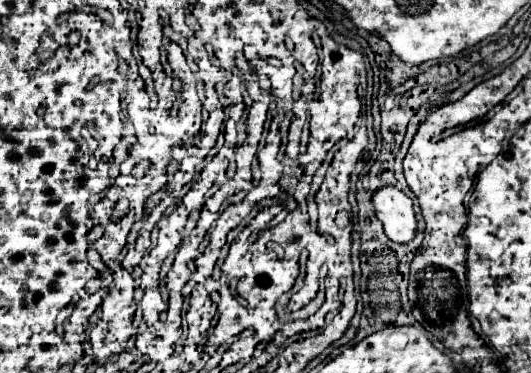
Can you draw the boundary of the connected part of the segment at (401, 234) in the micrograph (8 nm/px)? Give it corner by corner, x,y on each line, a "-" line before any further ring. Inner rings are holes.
384,186
372,196
378,220
384,224
386,236
396,244
408,244
418,228
412,200
394,186

